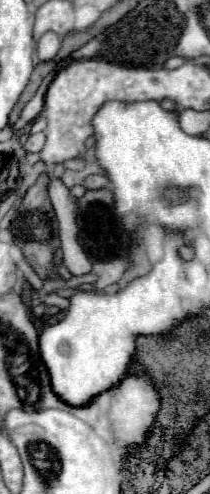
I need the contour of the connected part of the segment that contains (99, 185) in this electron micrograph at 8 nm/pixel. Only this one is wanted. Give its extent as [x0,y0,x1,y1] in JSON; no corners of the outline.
[85,173,109,189]

